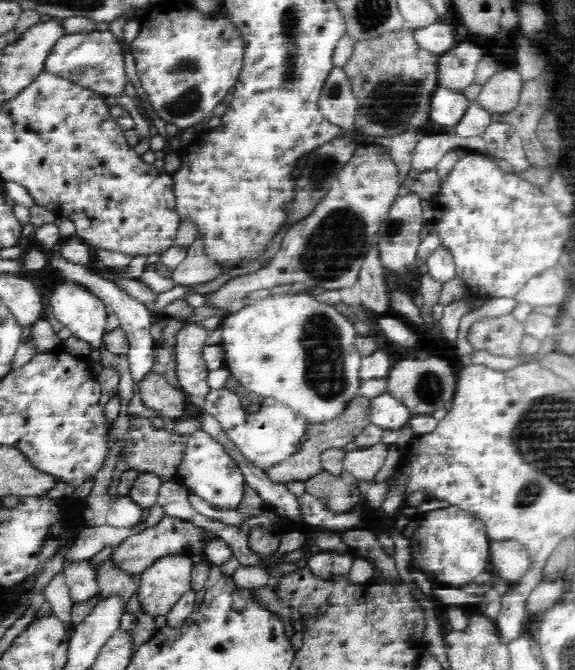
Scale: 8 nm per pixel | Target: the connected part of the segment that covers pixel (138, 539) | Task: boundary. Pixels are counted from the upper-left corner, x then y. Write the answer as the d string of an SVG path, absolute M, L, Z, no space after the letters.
M165 514L154 527L143 527L134 531L130 538L126 538L122 544L114 548L111 556L114 563L118 563L120 568L135 576L143 573L163 556L184 555L197 562L197 560L205 558L206 542L218 540L218 538L218 535L208 532L206 528L196 526L192 521Z

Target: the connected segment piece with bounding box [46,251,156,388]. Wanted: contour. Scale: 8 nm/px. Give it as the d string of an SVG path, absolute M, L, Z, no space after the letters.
M51 251L48 254L47 266L48 270L56 270L56 274L52 272L51 276L68 282L75 283L88 289L94 296L97 296L105 306L107 314L115 314L120 320L120 328L126 333L129 340L129 351L127 354L129 369L134 380L134 386L138 388L144 380L144 376L152 371L152 366L156 361L154 356L154 344L156 341L150 334L150 326L152 326L152 316L150 315L151 306L140 303L137 299L130 297L122 288L118 288L114 282L102 278L93 271L92 266L84 266L68 262L58 251Z

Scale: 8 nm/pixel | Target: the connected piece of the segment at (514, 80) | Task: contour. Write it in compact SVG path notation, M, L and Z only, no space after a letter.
M504 68L496 72L486 84L483 84L478 94L478 105L492 114L506 114L518 106L523 81L521 74L512 68Z

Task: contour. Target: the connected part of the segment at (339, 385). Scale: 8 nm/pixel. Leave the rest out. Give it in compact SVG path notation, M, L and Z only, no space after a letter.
M294 293L275 295L271 294L266 298L249 301L247 306L235 313L226 314L222 317L220 327L220 342L221 347L225 352L225 366L234 377L250 394L268 398L272 396L274 400L278 400L280 404L289 406L297 415L302 415L308 425L312 424L328 424L332 420L336 420L336 416L340 416L348 403L354 400L354 396L358 395L360 388L360 364L362 355L356 348L356 329L354 325L344 316L336 307L323 303L315 298L312 293Z

